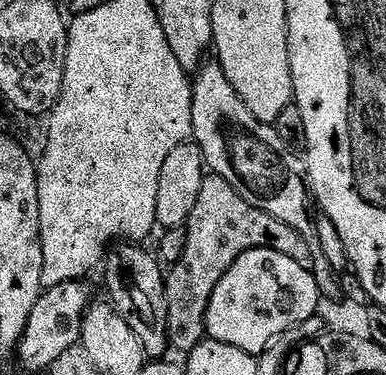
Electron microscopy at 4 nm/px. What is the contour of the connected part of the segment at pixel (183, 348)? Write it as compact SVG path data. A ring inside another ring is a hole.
M215 174L205 175L185 236L185 250L176 264L171 265L164 285L168 299L168 342L181 354L187 354L204 343L208 331L206 310L214 294L214 286L222 282L222 274L226 274L242 254L255 248L269 248L278 250L278 254L286 254L286 258L294 258L294 262L299 264L312 264L306 238L298 234L287 219L258 210L258 206L246 202L226 179Z

